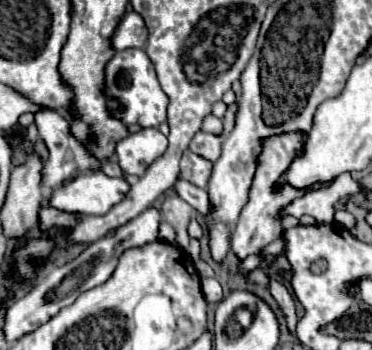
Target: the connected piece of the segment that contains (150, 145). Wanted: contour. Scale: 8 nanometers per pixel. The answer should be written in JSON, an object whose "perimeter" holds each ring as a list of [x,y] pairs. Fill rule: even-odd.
{"perimeter":[[[142,128],[116,144],[116,158],[130,176],[142,176],[144,170],[166,152],[168,138],[158,128]]]}

